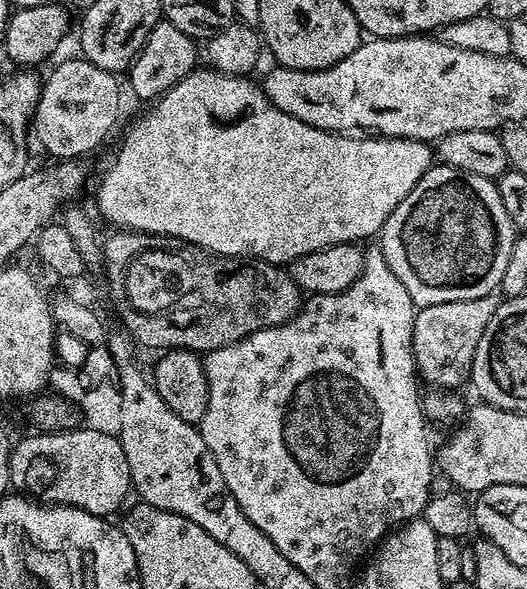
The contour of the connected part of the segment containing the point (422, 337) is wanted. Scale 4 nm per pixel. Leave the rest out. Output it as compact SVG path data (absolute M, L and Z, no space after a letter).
M498 295L469 298L465 302L441 302L437 306L425 306L415 313L411 353L415 355L415 371L424 385L435 390L459 390L471 378L473 354L489 318L501 303Z

